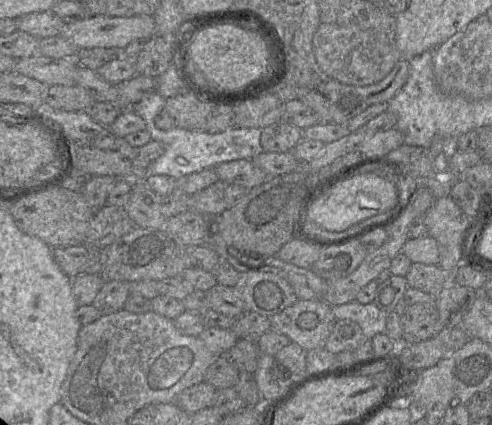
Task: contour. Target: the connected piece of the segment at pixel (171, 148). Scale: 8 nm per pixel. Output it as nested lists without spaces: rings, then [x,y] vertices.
[[[156,90],[147,93],[139,102],[133,104],[131,109],[140,115],[145,121],[146,129],[151,139],[164,145],[164,152],[154,160],[147,168],[147,175],[167,175],[176,180],[184,175],[198,172],[208,168],[215,168],[227,161],[248,159],[253,160],[263,152],[260,137],[261,128],[243,128],[231,126],[230,128],[216,133],[207,130],[188,130],[173,127],[163,130],[155,125],[155,117],[162,111],[165,98]]]

